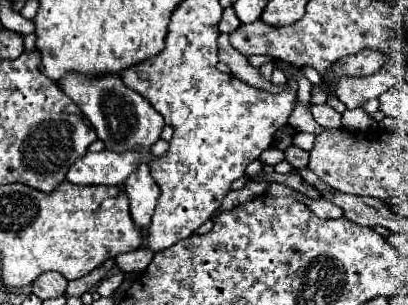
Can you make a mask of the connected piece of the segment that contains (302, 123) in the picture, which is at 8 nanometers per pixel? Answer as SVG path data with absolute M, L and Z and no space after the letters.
M296 100L294 112L290 114L288 124L290 124L294 130L298 130L298 132L310 132L310 134L322 134L322 132L324 132L324 128L314 122L310 110L308 110L300 100Z

